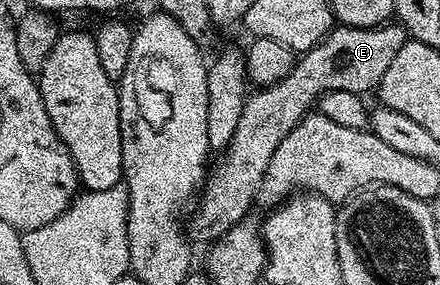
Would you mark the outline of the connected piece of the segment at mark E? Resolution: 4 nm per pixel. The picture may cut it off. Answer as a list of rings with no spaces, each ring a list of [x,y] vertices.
[[[396,21],[380,27],[334,26],[320,43],[294,62],[287,78],[262,86],[254,90],[257,91],[254,95],[252,92],[246,98],[235,133],[224,149],[225,160],[212,164],[199,191],[197,212],[196,207],[192,212],[193,231],[205,245],[221,239],[232,227],[246,220],[245,213],[252,205],[253,198],[258,198],[267,165],[271,163],[279,141],[283,141],[293,126],[305,118],[312,108],[309,106],[312,103],[314,106],[318,97],[335,89],[347,89],[347,93],[360,96],[364,96],[365,91],[372,92],[406,38],[405,28]]]

